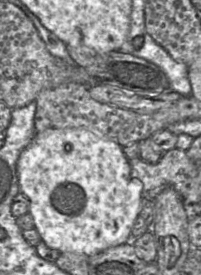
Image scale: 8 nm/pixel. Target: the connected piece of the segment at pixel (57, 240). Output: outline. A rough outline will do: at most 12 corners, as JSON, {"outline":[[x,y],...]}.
{"outline":[[35,133],[17,161],[41,240],[131,241],[142,183],[117,142]]}

